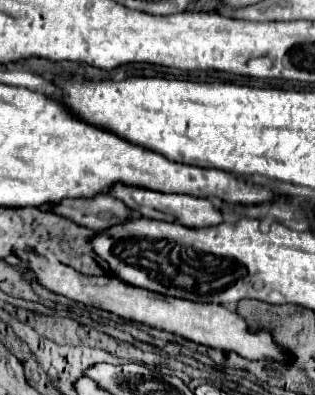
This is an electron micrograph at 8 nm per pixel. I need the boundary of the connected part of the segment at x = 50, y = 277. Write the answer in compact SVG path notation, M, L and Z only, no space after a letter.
M31 261L29 263L29 271L35 273L35 279L39 281L39 285L43 285L45 289L63 295L67 299L73 299L77 303L85 303L97 309L105 309L109 313L115 313L123 319L129 321L137 321L137 323L145 323L149 327L157 327L175 335L181 335L185 339L191 339L195 343L207 345L207 347L217 347L223 351L235 351L247 359L259 359L259 357L281 357L281 349L277 349L273 345L273 339L269 337L269 333L249 333L245 321L235 313L225 309L223 305L213 305L213 303L193 303L193 301L185 301L185 299L177 299L177 297L169 297L169 295L161 295L149 289L141 289L141 287L133 287L127 285L125 281L117 279L117 277L105 277L105 275L83 275L79 271L75 271L73 267L67 267L59 261Z

